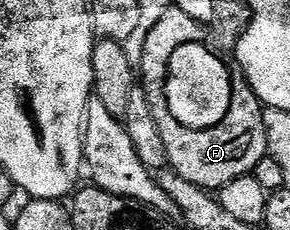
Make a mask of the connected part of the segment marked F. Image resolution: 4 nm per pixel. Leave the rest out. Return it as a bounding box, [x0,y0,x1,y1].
[154,81,268,191]

